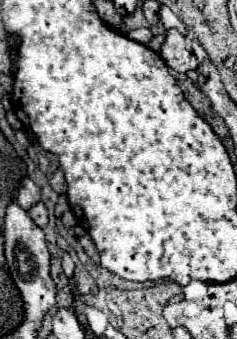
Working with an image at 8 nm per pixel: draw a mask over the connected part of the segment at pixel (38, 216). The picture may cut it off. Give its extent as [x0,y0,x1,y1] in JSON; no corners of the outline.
[28,203,48,229]

